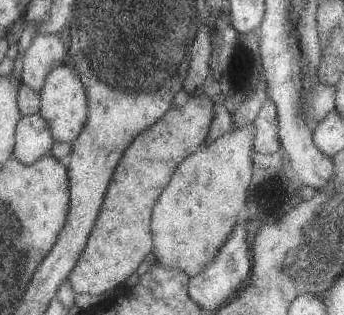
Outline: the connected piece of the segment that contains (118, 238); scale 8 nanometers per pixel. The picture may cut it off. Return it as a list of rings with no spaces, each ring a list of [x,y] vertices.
[[[204,94],[188,96],[188,102],[180,108],[170,108],[154,126],[140,132],[118,160],[110,184],[106,188],[100,212],[88,234],[86,246],[68,274],[68,284],[76,296],[108,296],[134,280],[136,268],[154,250],[148,228],[150,208],[156,202],[160,190],[170,180],[174,168],[190,154],[206,144],[208,128],[212,124],[212,102]]]

